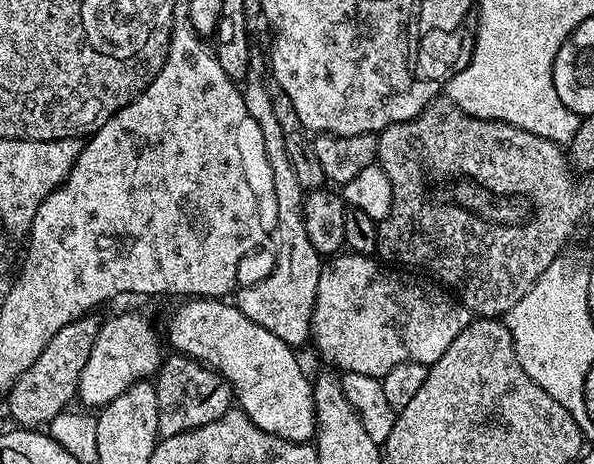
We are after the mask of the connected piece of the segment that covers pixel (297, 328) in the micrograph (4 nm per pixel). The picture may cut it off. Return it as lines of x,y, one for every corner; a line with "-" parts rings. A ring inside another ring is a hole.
251,52
242,98
244,107
248,107
248,115
256,119
256,127
260,127
260,135
264,135
264,151
272,167
274,180
272,204
274,203
274,209
278,212
278,229
276,225
278,246
274,249
274,266
271,267
270,274
263,281
258,281
247,289
239,288
236,304
241,313
252,319
252,323
260,323
260,327
272,331
276,339
284,339
284,343
288,343
291,347
299,347
298,345
304,344
305,341
307,344
312,337
310,317
314,314
314,300
324,261
316,251
316,247
312,247
312,242
308,240
308,231
304,228
302,206
304,190
300,187
300,183
296,183
292,163
288,163
288,147
284,147
284,135
280,132
279,121
276,120
276,110
272,108
273,97
271,86
268,84
267,54

